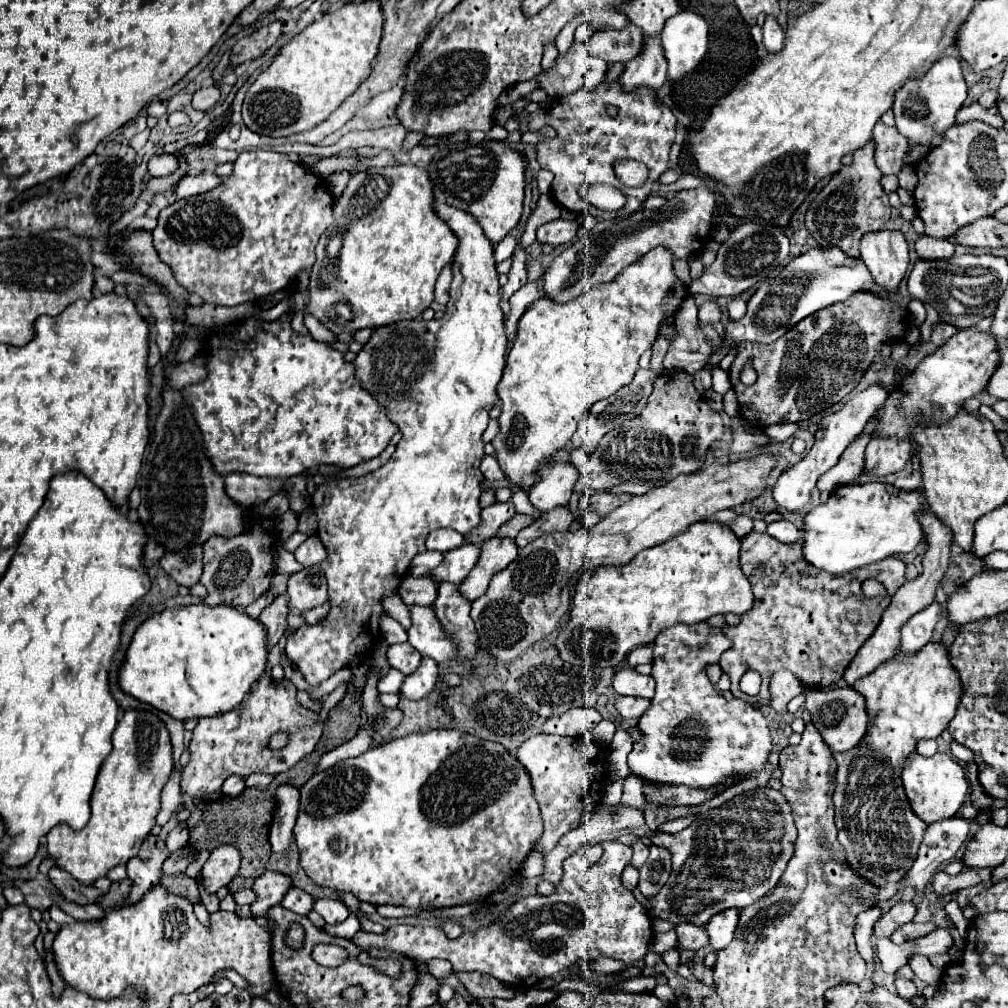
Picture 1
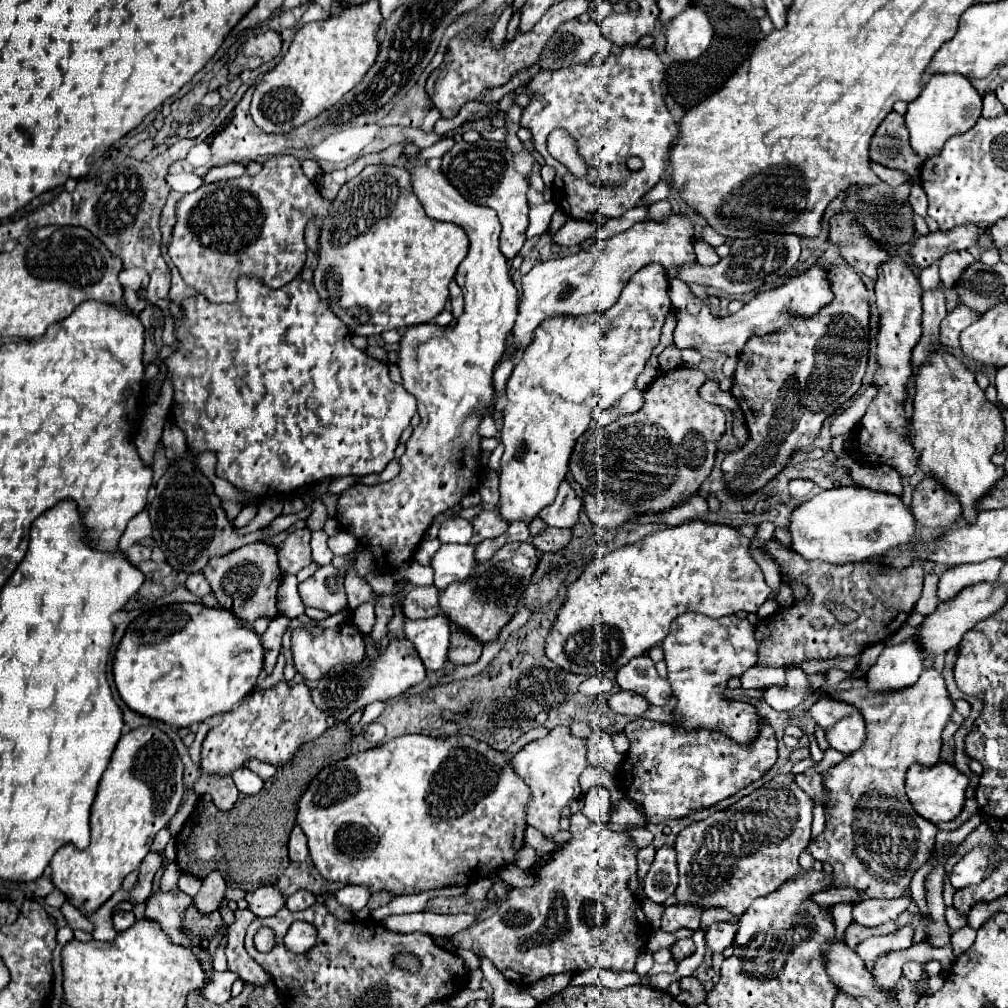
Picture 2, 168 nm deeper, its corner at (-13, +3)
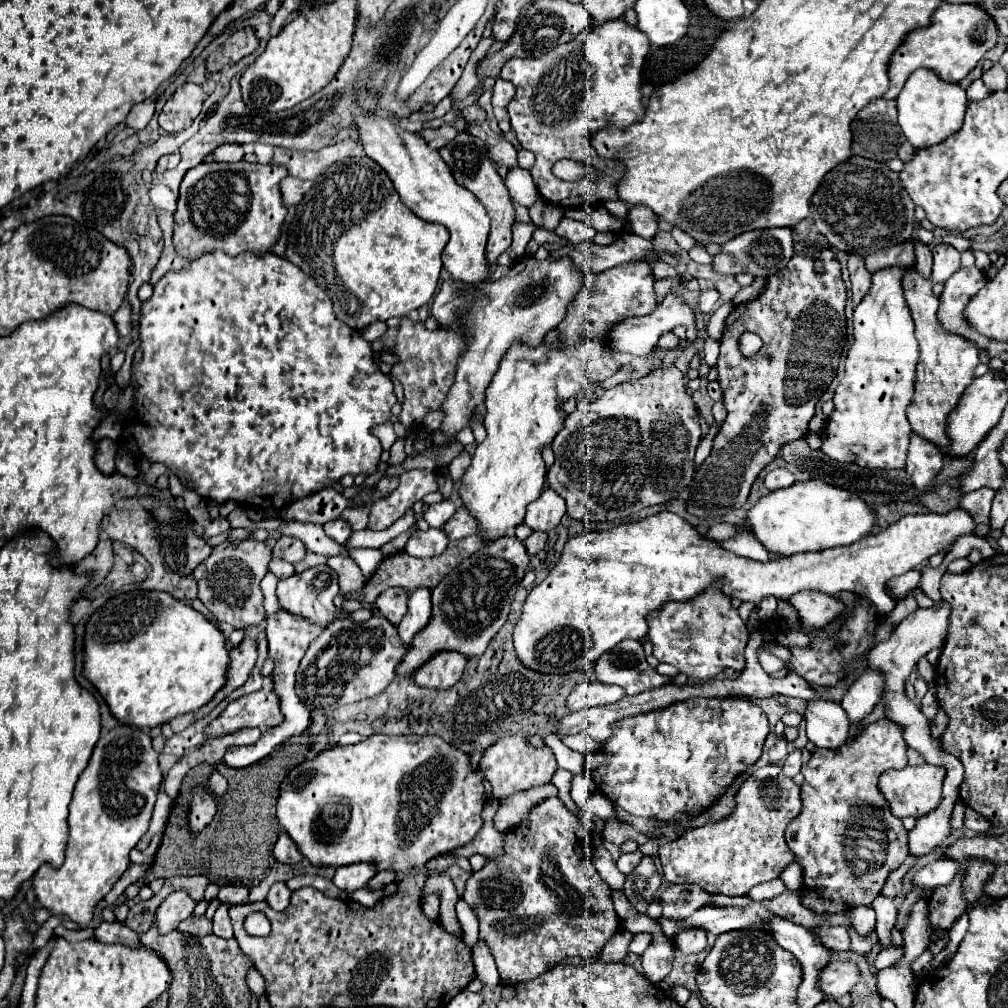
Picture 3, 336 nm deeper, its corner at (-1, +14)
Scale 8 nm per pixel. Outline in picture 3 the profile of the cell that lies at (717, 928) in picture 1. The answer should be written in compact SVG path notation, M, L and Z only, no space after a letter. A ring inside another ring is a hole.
M686 928L678 932L674 942L684 954L698 954L706 948L706 932L702 928Z

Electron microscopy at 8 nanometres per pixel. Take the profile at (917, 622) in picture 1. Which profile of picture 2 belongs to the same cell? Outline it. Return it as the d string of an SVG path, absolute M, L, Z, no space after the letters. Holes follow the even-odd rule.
M904 641L894 647L884 647L876 663L866 675L866 687L872 693L888 693L910 687L924 671L924 655L914 641Z

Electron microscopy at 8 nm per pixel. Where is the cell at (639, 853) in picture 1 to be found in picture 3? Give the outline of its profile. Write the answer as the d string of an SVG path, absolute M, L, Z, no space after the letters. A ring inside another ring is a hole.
M636 850L636 852L630 852L630 854L622 854L620 858L618 858L618 862L616 862L616 866L618 866L618 870L622 872L622 874L630 874L634 868L636 868L636 864L642 860L642 852L640 850Z

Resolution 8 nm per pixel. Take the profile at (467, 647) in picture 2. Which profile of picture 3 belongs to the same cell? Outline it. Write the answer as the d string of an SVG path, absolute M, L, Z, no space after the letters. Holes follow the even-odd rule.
M436 652L414 672L414 680L426 688L450 688L460 680L466 662L466 656L460 652Z

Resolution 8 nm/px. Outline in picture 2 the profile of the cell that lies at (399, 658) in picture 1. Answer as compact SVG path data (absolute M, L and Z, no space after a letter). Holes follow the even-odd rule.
M390 639L386 651L378 659L368 659L368 655L358 663L342 663L336 665L312 687L312 703L320 707L328 717L336 721L346 721L354 711L364 709L372 701L386 701L402 695L406 689L422 683L426 677L426 669L422 659L416 655L416 649L408 639Z

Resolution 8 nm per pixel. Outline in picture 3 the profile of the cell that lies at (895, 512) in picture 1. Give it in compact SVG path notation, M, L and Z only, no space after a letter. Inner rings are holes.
M806 480L760 498L748 512L748 524L768 552L792 556L798 552L818 552L854 544L878 526L878 518L874 508L860 496L822 480Z

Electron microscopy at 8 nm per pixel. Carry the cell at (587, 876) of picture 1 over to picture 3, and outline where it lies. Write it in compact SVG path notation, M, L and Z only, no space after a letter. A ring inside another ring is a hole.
M548 798L532 810L530 818L506 834L504 846L504 858L498 862L488 858L488 864L470 876L462 896L478 916L480 940L490 948L502 984L514 986L534 980L568 956L598 958L604 944L620 932L622 922L614 910L610 886L592 864L592 838L582 820L570 812L560 798Z

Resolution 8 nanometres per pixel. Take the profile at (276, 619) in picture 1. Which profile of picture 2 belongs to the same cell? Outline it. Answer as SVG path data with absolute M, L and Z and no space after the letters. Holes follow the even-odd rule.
M280 615L270 621L266 633L260 637L260 643L264 647L264 671L272 671L272 667L276 665L276 657L282 647L282 635L288 625L290 625L290 619Z

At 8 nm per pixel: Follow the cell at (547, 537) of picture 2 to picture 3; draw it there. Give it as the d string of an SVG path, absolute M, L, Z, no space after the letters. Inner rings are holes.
M534 530L528 538L526 538L526 548L528 548L528 552L534 556L534 554L538 554L542 548L544 548L544 544L546 544L546 540L548 540L548 532L540 532L540 530Z

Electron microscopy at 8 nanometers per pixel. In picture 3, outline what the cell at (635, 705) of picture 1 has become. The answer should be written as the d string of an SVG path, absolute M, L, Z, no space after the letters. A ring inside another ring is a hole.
M588 680L576 686L572 694L568 696L568 708L572 712L592 708L592 706L604 706L604 704L614 704L624 698L624 688L616 688L610 684L600 684L598 680Z

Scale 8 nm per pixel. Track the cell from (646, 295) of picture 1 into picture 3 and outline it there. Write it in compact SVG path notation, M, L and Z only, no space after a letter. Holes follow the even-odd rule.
M646 260L620 264L596 276L596 292L580 292L568 316L560 322L560 348L542 342L536 348L528 344L512 344L500 362L486 390L484 428L488 438L476 448L472 464L466 470L458 494L480 522L480 534L496 540L514 526L524 522L526 506L544 490L546 466L542 450L552 444L566 418L562 402L576 398L580 390L596 390L600 382L616 374L614 348L610 346L610 330L624 318L648 316L656 308L652 266Z

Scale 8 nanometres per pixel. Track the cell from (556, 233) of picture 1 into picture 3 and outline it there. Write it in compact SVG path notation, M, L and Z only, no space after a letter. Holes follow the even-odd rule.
M562 218L560 224L554 230L558 236L570 240L572 244L580 244L580 242L588 242L594 238L594 228L588 222L580 222L580 220L572 220L572 218Z

